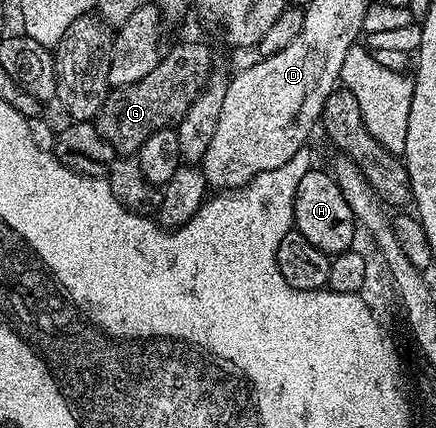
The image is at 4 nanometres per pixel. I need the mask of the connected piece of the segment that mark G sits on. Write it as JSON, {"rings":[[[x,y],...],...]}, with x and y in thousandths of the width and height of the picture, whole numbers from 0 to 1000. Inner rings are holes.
{"rings":[[[420,96],[367,131],[360,157],[333,175],[314,194],[289,208],[257,208],[245,220],[232,259],[222,266],[216,290],[232,315],[264,346],[266,360],[317,360],[323,334],[342,325],[356,306],[408,294],[424,259],[452,231],[456,215],[484,182],[484,114],[466,96]]]}

